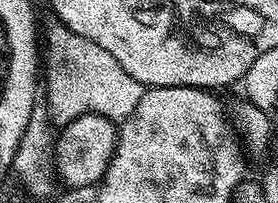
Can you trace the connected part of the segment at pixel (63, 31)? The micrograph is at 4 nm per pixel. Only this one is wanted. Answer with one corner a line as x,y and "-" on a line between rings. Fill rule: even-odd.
54,23
47,33
45,30
44,53
50,56
50,66
44,69
44,104
50,110
50,119
55,126
67,125
80,115
89,113
99,113
112,122
121,123
128,115
132,115
132,111
136,111
136,103
140,103
144,86
136,83
136,79
132,79
132,75
128,75
128,71
124,71
124,67
120,67
120,63
116,63
108,51
104,51
104,47
76,35
64,24

